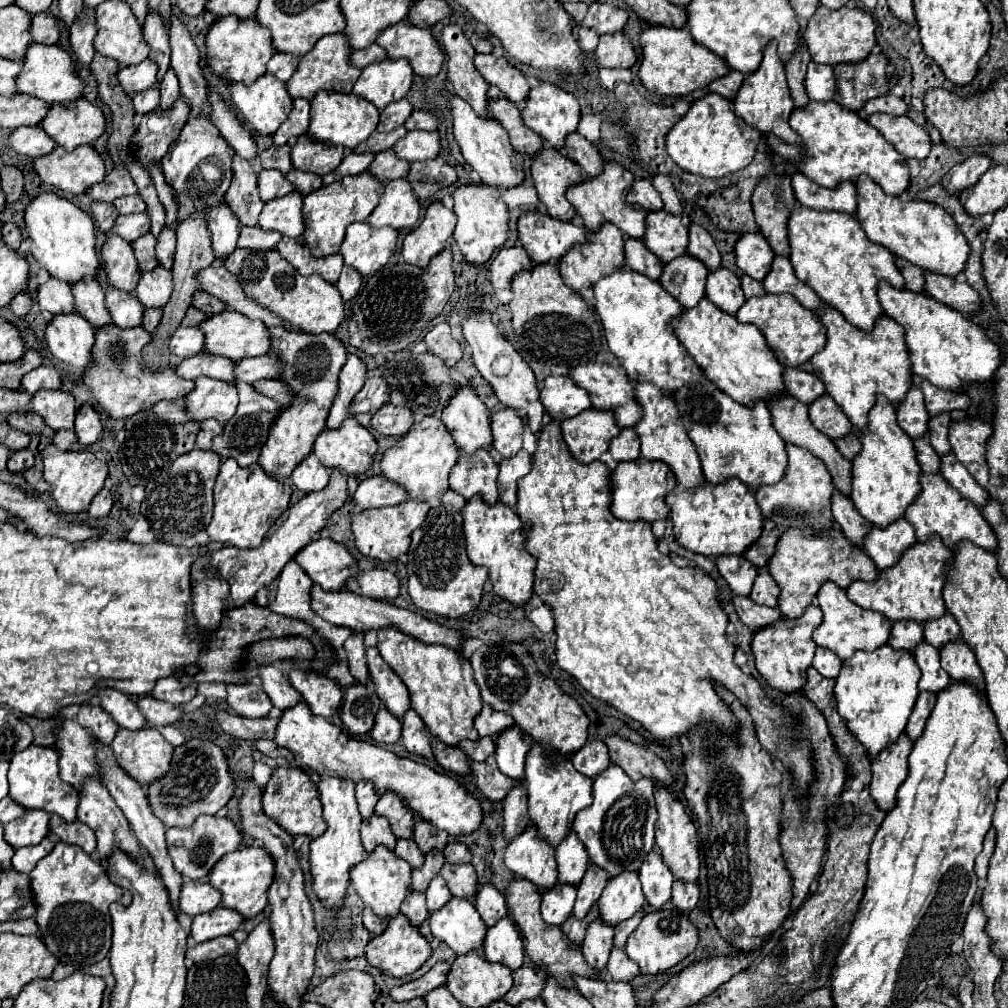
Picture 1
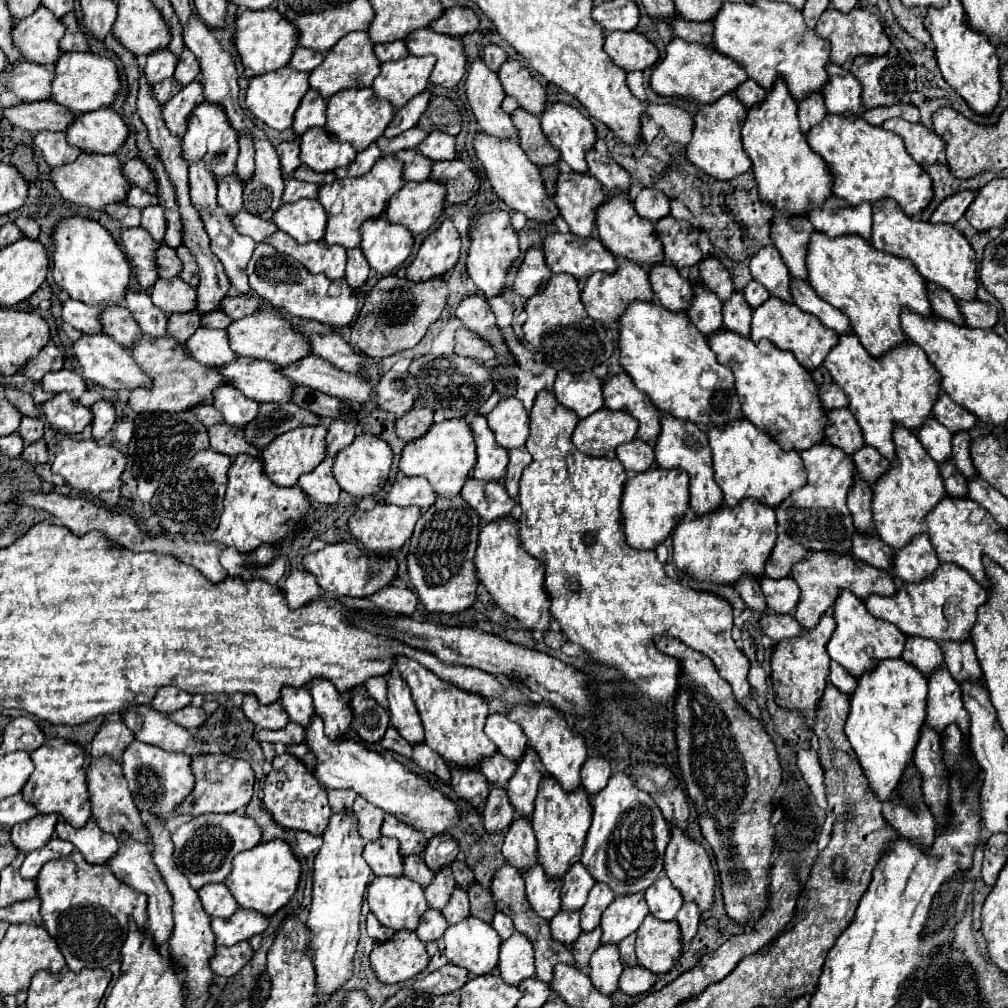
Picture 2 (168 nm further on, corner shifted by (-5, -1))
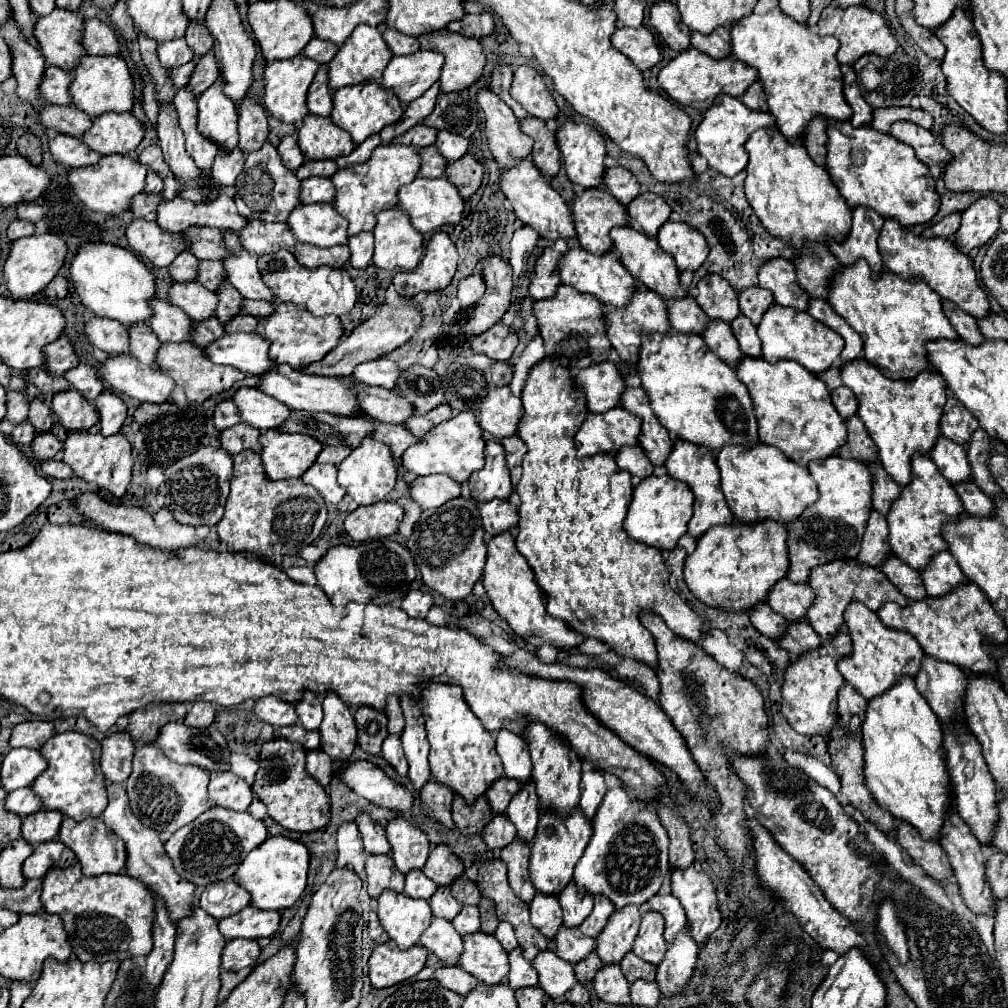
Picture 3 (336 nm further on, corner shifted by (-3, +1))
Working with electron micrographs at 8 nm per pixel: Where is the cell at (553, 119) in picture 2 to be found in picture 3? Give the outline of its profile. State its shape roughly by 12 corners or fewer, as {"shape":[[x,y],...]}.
{"shape":[[590,124],[556,130],[566,174],[594,188],[604,174],[604,138]]}

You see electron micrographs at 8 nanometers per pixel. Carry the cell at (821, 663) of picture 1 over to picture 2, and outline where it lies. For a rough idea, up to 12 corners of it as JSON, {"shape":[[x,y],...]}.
{"shape":[[830,664],[830,682],[852,696],[858,680],[842,666]]}

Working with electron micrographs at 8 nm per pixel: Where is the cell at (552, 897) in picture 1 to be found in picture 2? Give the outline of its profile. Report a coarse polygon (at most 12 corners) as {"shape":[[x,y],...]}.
{"shape":[[560,910],[554,940],[570,948],[582,934],[578,912]]}

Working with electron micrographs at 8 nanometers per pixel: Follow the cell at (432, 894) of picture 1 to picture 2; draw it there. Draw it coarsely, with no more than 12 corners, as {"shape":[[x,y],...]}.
{"shape":[[454,890],[454,898],[442,910],[450,924],[470,916],[470,902],[464,890]]}

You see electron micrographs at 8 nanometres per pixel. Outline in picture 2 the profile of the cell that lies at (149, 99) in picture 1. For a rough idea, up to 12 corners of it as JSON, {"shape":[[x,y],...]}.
{"shape":[[174,78],[154,84],[160,102],[168,102],[182,86]]}

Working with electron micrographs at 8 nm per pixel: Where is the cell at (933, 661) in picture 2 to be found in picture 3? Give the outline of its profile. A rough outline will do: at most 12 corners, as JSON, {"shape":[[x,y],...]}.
{"shape":[[924,654],[914,682],[942,722],[964,712],[966,676]]}

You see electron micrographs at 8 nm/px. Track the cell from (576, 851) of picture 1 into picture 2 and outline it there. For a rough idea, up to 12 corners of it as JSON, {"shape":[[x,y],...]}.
{"shape":[[576,862],[562,878],[562,910],[582,910],[594,878]]}

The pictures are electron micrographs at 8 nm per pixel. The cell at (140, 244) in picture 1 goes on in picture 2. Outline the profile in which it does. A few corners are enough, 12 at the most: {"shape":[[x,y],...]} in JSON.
{"shape":[[162,244],[156,252],[160,278],[180,274],[182,262],[174,248]]}

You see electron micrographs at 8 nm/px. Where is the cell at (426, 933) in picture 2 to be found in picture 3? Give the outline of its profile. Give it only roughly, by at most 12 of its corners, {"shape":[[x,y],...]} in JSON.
{"shape":[[434,918],[420,944],[444,966],[458,964],[462,938],[450,920]]}

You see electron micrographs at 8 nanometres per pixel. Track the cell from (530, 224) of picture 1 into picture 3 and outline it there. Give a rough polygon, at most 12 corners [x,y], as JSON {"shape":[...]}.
{"shape":[[570,248],[558,260],[562,284],[600,302],[628,304],[634,278],[612,250]]}

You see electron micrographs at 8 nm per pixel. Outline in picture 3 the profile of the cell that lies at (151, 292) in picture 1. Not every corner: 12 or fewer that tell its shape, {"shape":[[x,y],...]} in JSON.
{"shape":[[172,282],[168,302],[192,320],[210,318],[216,294],[198,282]]}

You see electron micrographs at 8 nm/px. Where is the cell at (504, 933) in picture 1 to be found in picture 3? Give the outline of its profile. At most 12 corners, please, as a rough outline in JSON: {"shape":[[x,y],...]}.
{"shape":[[520,946],[508,954],[512,990],[536,986],[538,974]]}

